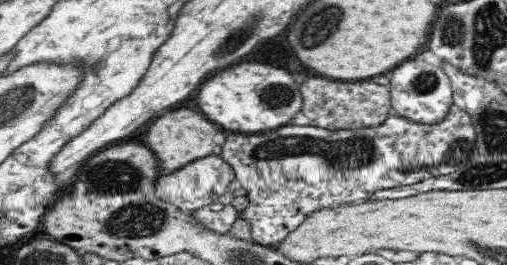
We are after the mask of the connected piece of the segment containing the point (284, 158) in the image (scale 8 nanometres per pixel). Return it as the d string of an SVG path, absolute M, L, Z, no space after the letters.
M452 104L448 114L442 122L438 124L419 124L412 122L407 118L401 116L389 116L382 124L375 127L357 128L354 130L338 129L328 130L322 127L316 127L312 125L299 126L299 125L286 125L280 126L280 128L274 128L274 130L268 130L260 134L232 134L228 136L228 140L224 142L224 148L222 148L222 154L220 157L224 161L229 162L232 169L234 169L234 178L238 184L246 190L246 196L250 201L250 205L246 210L238 213L238 218L243 218L243 222L248 222L251 227L251 240L265 247L275 246L280 243L292 230L296 230L296 227L300 226L304 222L305 218L308 218L312 212L316 212L318 209L324 208L336 208L344 204L359 204L361 201L366 200L368 196L372 196L376 190L386 190L387 188L403 187L404 185L414 184L422 182L423 180L439 177L454 172L457 167L460 167L463 163L466 163L470 157L475 153L475 130L472 124L470 115L462 110L459 106Z

